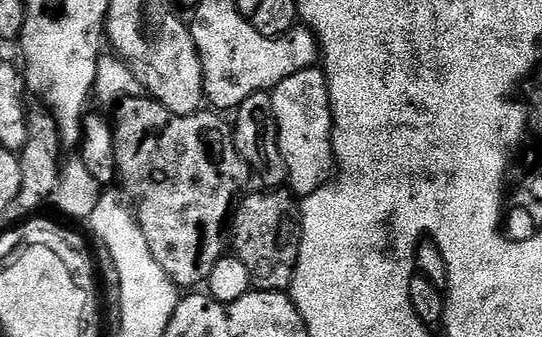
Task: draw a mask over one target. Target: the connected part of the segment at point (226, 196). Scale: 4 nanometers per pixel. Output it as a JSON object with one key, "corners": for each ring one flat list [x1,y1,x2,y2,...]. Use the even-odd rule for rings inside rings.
{"corners":[[148,94,126,96,116,105,115,111,111,127,119,184,129,195,131,211,143,230,143,238,147,238,147,250,151,250,155,262,163,266,167,278,178,289,196,289,193,288,196,284,204,285,208,281,211,270,215,270,215,262,226,255,227,225,235,201,246,191,245,183,248,185,251,180,247,162,233,141,232,127,227,120,225,124,221,117,224,115,216,111,198,110,190,116,180,116]]}

